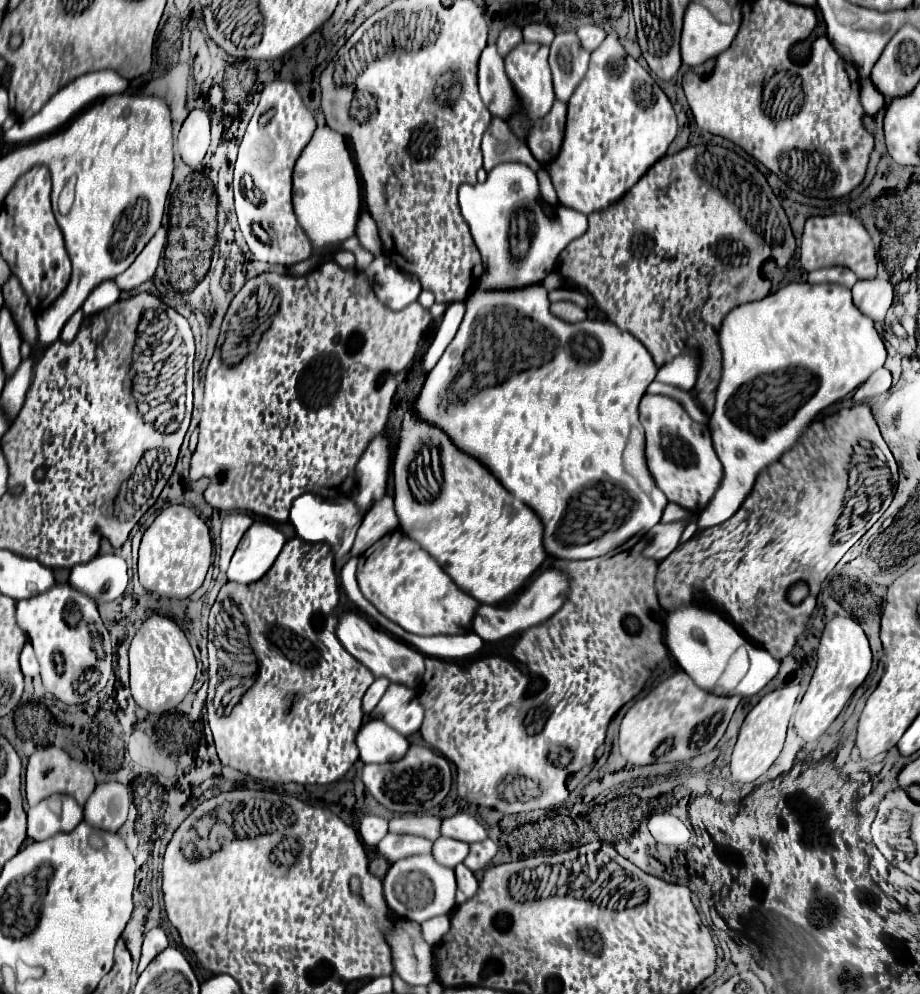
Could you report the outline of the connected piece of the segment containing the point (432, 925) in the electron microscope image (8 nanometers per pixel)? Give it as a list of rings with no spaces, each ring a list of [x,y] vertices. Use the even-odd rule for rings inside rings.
[[[435,916],[435,918],[427,920],[427,922],[423,922],[421,928],[423,928],[425,940],[427,940],[429,944],[435,944],[435,942],[439,942],[439,940],[443,938],[443,934],[449,930],[449,916]]]

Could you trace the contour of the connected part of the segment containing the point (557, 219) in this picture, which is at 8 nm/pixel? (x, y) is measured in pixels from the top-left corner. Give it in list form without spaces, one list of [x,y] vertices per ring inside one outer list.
[[[503,162],[497,164],[483,184],[463,184],[459,188],[459,206],[465,222],[471,228],[473,240],[483,256],[485,274],[481,276],[479,286],[481,288],[519,288],[529,286],[535,282],[541,282],[551,270],[559,256],[559,252],[575,238],[583,236],[587,232],[587,216],[579,210],[567,208],[563,204],[543,204],[543,198],[539,196],[539,180],[537,174],[521,162]]]

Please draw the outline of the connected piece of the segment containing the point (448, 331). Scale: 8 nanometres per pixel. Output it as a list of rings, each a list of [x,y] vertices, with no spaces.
[[[453,302],[453,304],[447,306],[447,312],[445,312],[441,324],[439,324],[437,334],[435,334],[435,340],[431,342],[431,346],[429,346],[429,350],[423,358],[425,372],[429,372],[435,366],[435,362],[439,360],[439,356],[443,354],[447,344],[453,340],[459,324],[463,320],[463,314],[465,314],[465,302]]]

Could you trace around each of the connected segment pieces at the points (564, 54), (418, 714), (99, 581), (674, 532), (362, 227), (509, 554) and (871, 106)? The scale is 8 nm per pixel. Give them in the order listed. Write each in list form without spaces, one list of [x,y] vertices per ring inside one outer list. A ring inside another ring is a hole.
[[[559,32],[551,44],[549,66],[553,72],[553,86],[555,96],[561,102],[569,102],[571,94],[583,80],[589,64],[589,52],[579,44],[577,34]]]
[[[391,684],[379,704],[371,710],[369,718],[383,720],[399,734],[409,738],[411,734],[419,732],[423,724],[423,706],[419,704],[415,692],[403,684]]]
[[[97,554],[95,558],[91,558],[89,562],[77,564],[71,568],[69,574],[69,584],[83,592],[85,596],[89,596],[95,604],[103,604],[103,602],[113,602],[115,598],[119,598],[125,588],[127,588],[127,564],[121,556],[117,554]]]
[[[673,522],[673,524],[655,524],[653,526],[653,540],[643,548],[643,556],[647,558],[667,558],[679,544],[681,532],[683,532],[683,522]]]
[[[361,214],[359,222],[357,222],[357,238],[361,240],[361,244],[373,252],[373,254],[381,254],[381,240],[377,234],[377,224],[369,214]]]
[[[405,412],[399,432],[393,482],[399,526],[479,604],[497,604],[521,590],[547,558],[539,516],[527,504],[515,502],[515,496],[511,496],[481,462],[459,452],[439,428],[415,420],[411,412]],[[421,446],[437,446],[443,464],[443,486],[431,504],[417,502],[411,490],[407,490],[405,480],[405,466],[417,458]]]
[[[870,77],[865,79],[865,84],[860,90],[860,102],[867,116],[875,116],[879,110],[885,108],[885,98],[883,94],[873,86]]]

